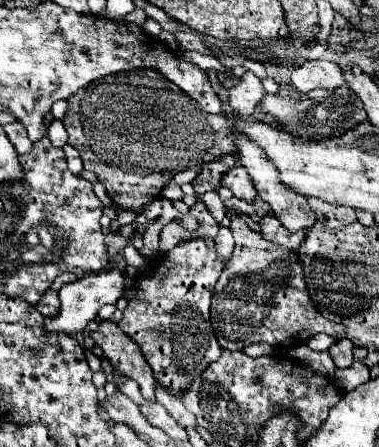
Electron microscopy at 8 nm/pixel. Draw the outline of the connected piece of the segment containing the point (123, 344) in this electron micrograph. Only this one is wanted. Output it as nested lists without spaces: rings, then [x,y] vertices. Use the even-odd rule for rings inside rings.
[[[100,321],[98,329],[90,335],[96,345],[104,349],[104,355],[112,363],[116,373],[124,373],[124,377],[134,379],[140,385],[142,397],[146,401],[154,401],[156,379],[140,347],[128,335],[124,335],[122,329],[112,321]]]

